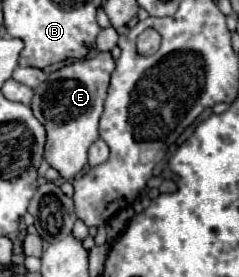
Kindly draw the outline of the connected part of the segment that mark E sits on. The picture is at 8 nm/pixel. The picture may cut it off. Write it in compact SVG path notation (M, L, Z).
M98 53L92 59L70 63L54 73L34 89L32 113L46 129L46 155L50 167L54 167L62 179L72 181L88 163L88 149L98 139L98 119L106 99L110 73L114 71L114 59L110 53Z

